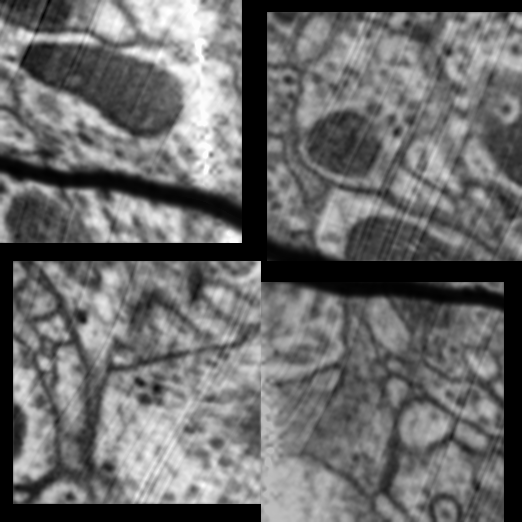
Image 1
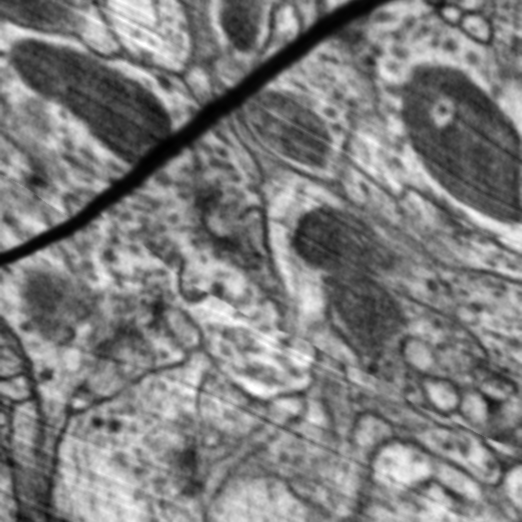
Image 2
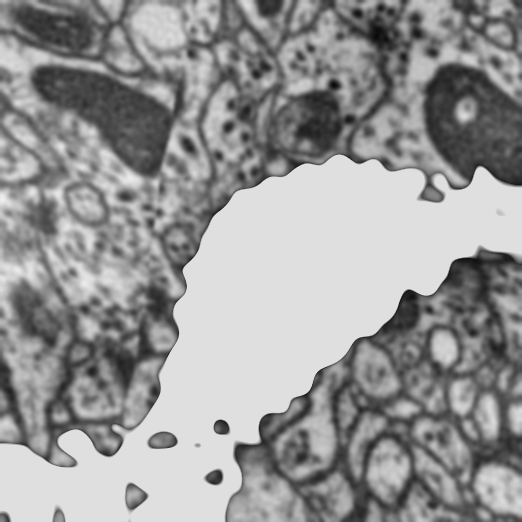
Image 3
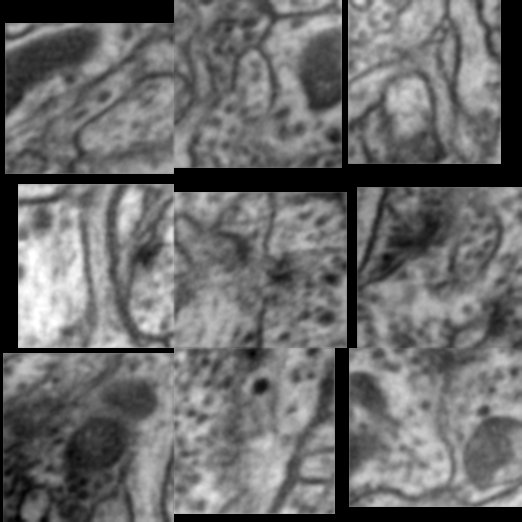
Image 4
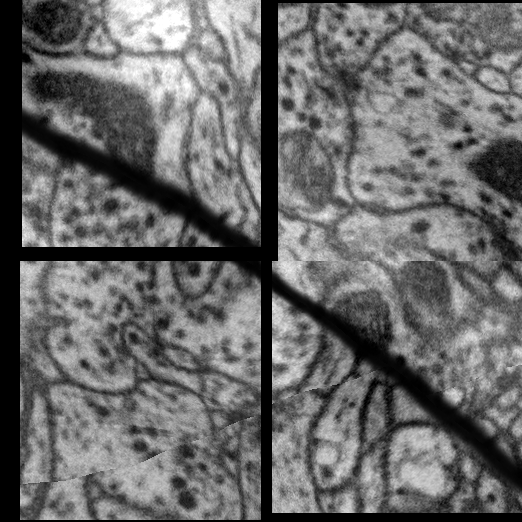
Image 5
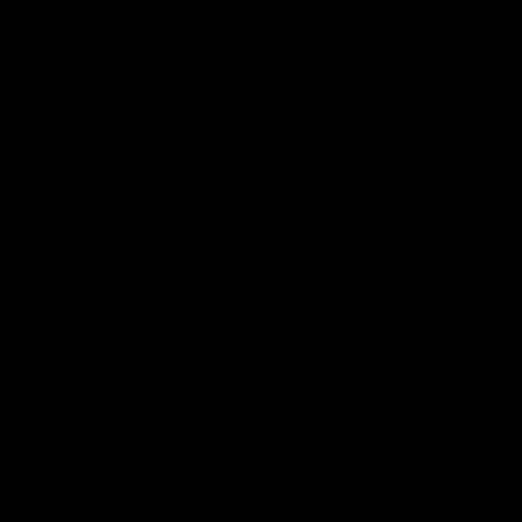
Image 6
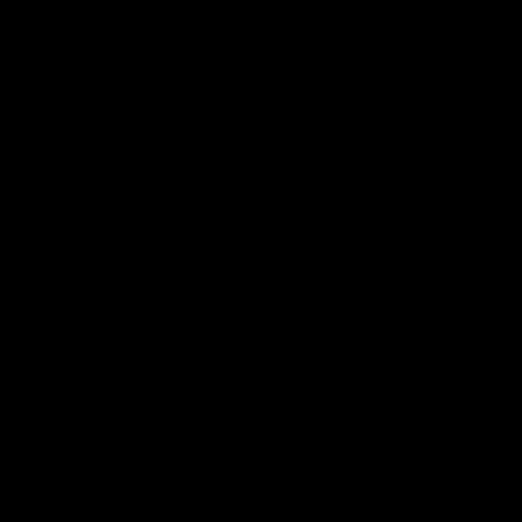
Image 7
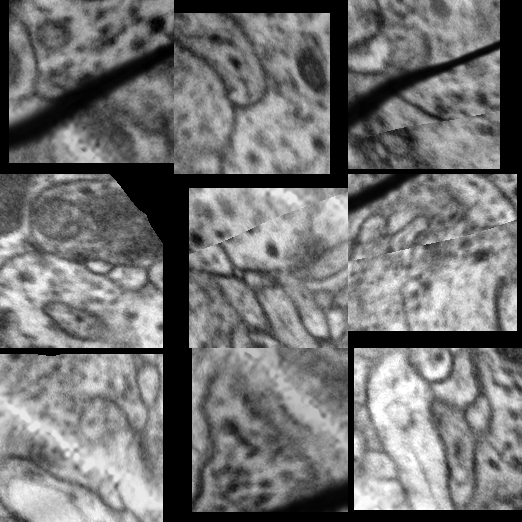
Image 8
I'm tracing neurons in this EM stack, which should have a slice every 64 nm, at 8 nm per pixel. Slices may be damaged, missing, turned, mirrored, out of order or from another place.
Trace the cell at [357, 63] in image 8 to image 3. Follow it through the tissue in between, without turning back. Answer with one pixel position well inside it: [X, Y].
[134, 142]

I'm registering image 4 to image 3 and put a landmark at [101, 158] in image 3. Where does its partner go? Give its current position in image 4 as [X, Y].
[19, 122]

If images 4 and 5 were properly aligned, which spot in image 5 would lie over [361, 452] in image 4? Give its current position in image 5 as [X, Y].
[463, 168]

